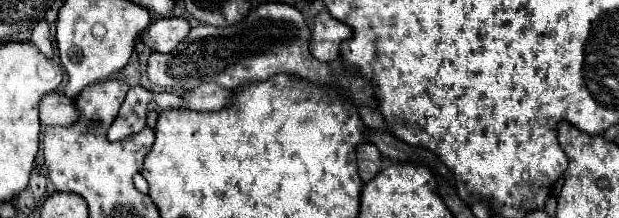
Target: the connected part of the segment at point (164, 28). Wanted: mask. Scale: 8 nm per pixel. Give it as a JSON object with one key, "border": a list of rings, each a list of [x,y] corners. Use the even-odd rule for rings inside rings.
{"border":[[[159,18],[143,32],[141,42],[156,52],[171,52],[191,30],[185,18]]]}

